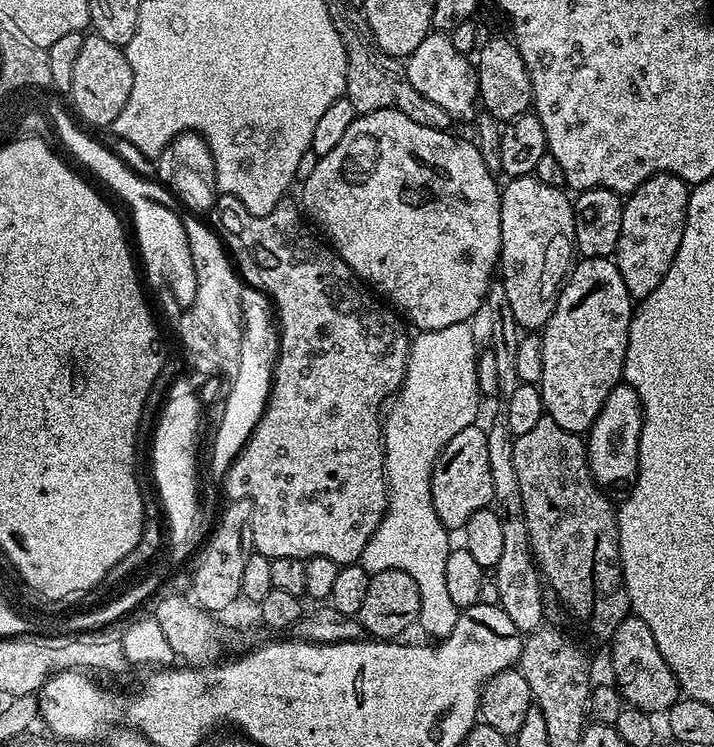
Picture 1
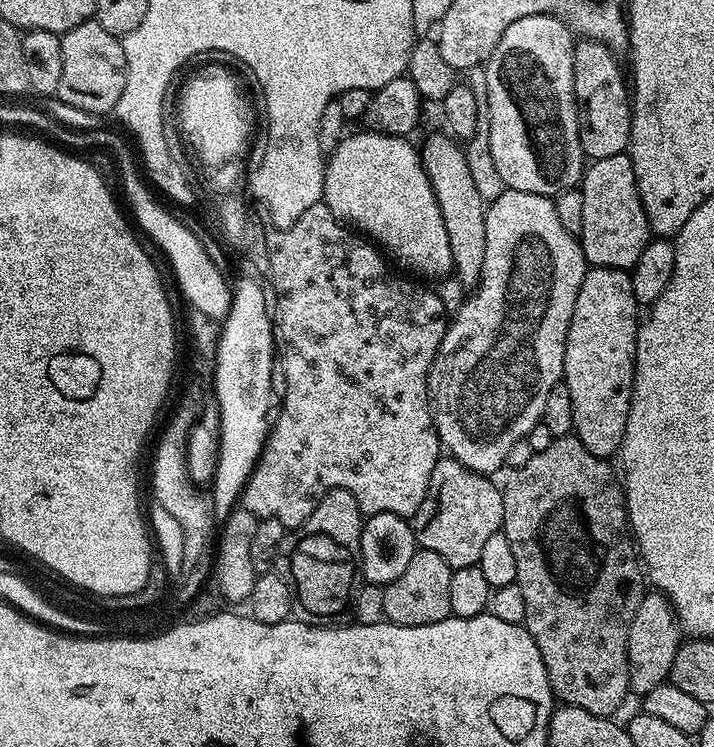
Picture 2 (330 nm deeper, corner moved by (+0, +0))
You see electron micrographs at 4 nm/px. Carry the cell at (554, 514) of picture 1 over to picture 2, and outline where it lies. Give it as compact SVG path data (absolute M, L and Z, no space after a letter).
M557 436L552 439L550 446L541 452L533 452L526 466L511 469L507 474L508 481L503 481L504 494L504 526L506 542L510 542L510 551L514 554L516 567L516 584L522 588L525 599L525 618L523 625L534 638L538 646L538 654L542 654L542 662L548 671L552 695L557 701L572 704L575 708L586 710L595 716L611 717L624 704L624 699L630 696L628 686L628 635L630 622L634 622L634 614L642 602L646 591L646 576L642 571L642 561L634 543L628 522L628 505L624 499L624 489L618 479L615 467L611 468L609 461L602 456L590 454L586 446L575 436Z

